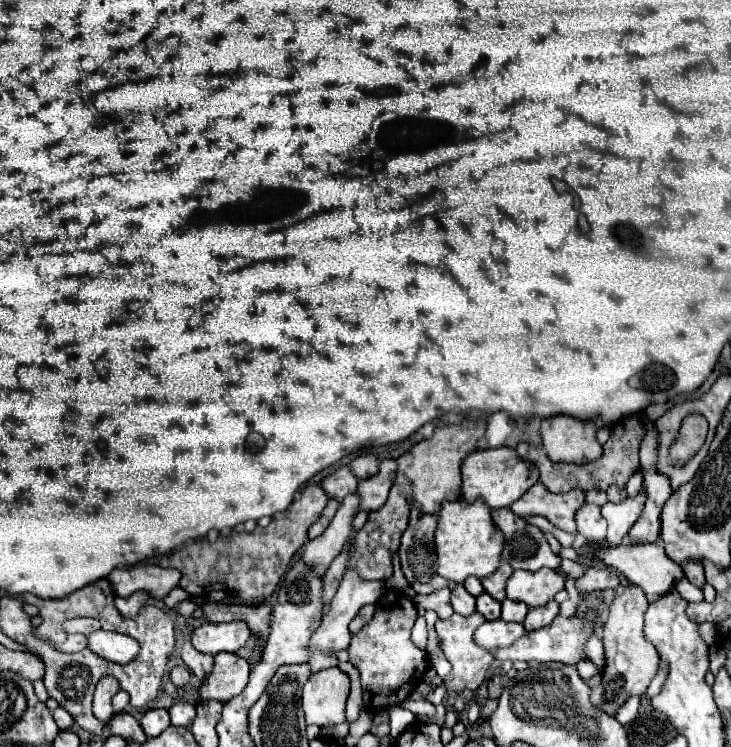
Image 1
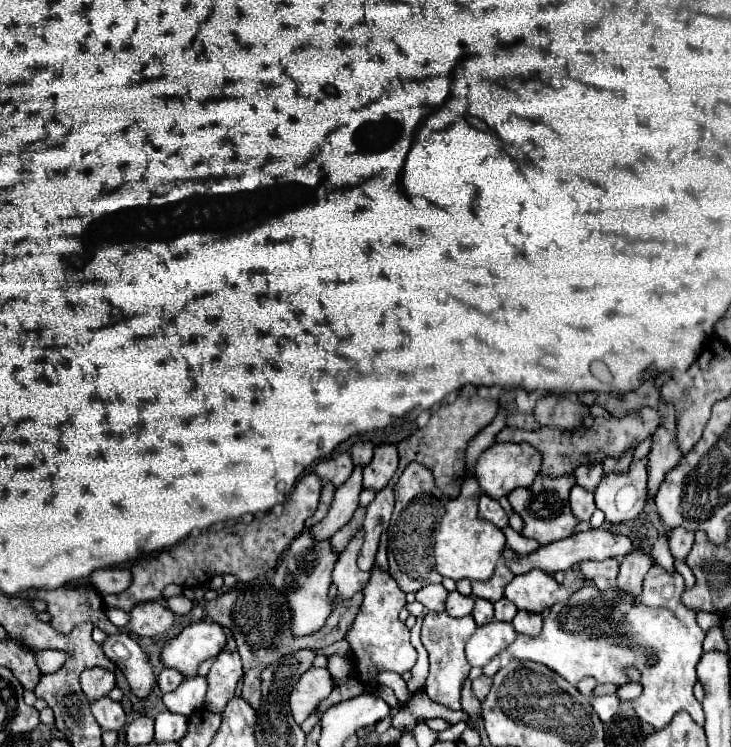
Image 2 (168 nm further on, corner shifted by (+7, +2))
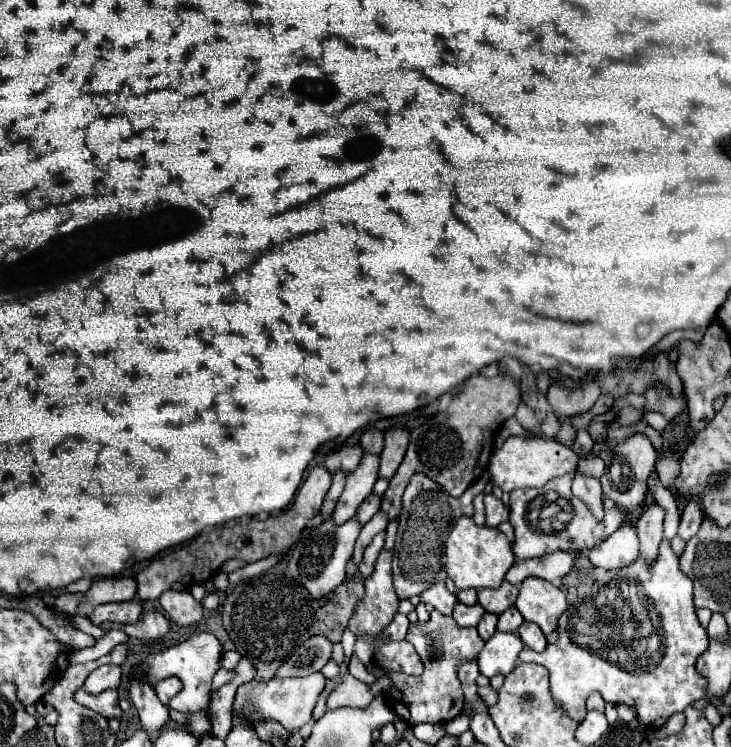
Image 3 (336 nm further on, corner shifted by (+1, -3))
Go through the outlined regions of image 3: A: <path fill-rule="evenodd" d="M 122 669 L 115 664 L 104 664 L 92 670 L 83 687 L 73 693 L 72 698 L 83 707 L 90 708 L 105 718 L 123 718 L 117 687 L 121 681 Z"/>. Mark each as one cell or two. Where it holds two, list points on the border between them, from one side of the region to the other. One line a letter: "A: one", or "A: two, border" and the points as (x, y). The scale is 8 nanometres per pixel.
A: two, border (83, 687), (91, 693), (98, 693), (108, 687), (116, 689)

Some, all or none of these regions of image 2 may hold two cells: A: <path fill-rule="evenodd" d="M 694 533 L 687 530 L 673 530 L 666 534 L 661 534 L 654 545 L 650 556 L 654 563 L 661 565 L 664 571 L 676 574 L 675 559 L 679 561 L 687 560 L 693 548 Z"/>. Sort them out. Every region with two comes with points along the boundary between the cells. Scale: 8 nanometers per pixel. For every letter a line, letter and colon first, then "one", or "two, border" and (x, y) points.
A: two, border (666, 533), (668, 549), (674, 559)

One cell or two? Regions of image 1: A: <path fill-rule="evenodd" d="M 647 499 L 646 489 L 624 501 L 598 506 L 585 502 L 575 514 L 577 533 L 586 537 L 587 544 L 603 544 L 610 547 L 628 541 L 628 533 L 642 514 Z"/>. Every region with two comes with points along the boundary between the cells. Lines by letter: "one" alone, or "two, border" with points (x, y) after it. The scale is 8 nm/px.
A: two, border (601, 506), (600, 511), (606, 521), (604, 542)

